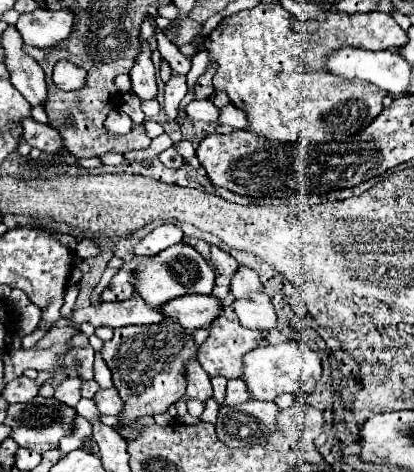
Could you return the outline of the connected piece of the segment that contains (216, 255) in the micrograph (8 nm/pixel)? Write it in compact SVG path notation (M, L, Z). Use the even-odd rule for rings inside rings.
M216 245L210 247L210 263L212 263L212 267L214 267L218 273L222 273L222 275L232 275L232 273L236 273L236 269L238 269L236 259L234 259L230 253L226 253L226 251L222 251L220 247L216 247Z

